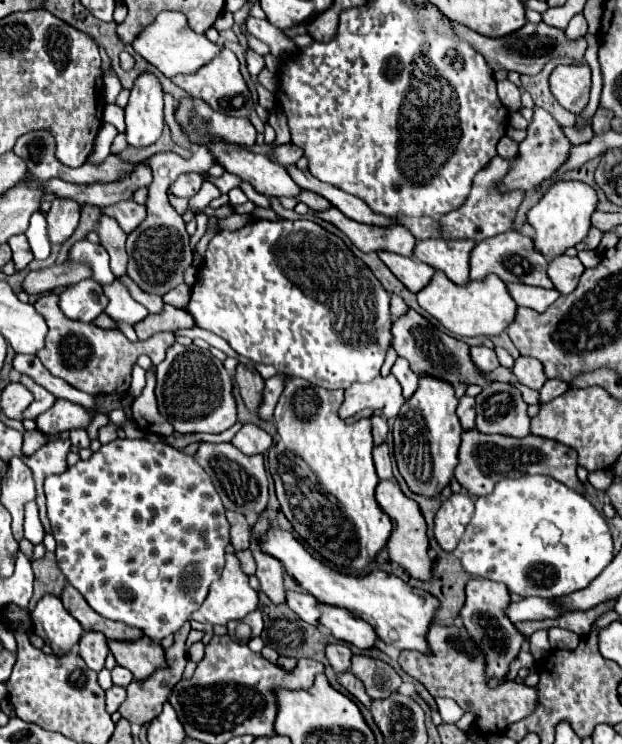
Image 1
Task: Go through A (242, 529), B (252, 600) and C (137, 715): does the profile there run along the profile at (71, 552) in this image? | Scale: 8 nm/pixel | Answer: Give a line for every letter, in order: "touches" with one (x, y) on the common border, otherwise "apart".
A: touches (229, 524)
B: touches (210, 586)
C: touches (182, 625)

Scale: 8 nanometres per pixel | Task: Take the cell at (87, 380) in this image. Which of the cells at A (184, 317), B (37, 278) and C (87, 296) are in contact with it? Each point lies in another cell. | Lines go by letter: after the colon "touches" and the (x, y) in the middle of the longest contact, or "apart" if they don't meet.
A: touches (154, 334)
B: touches (49, 291)
C: touches (67, 315)

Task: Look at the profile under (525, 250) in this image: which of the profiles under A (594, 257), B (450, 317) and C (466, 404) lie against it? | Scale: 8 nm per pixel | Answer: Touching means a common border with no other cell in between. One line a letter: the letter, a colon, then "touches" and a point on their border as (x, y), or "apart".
A: apart
B: touches (489, 275)
C: apart

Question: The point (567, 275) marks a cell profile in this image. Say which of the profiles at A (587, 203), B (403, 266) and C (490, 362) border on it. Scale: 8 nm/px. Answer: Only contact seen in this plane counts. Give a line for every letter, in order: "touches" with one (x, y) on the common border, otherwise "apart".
A: touches (557, 255)
B: apart
C: apart

